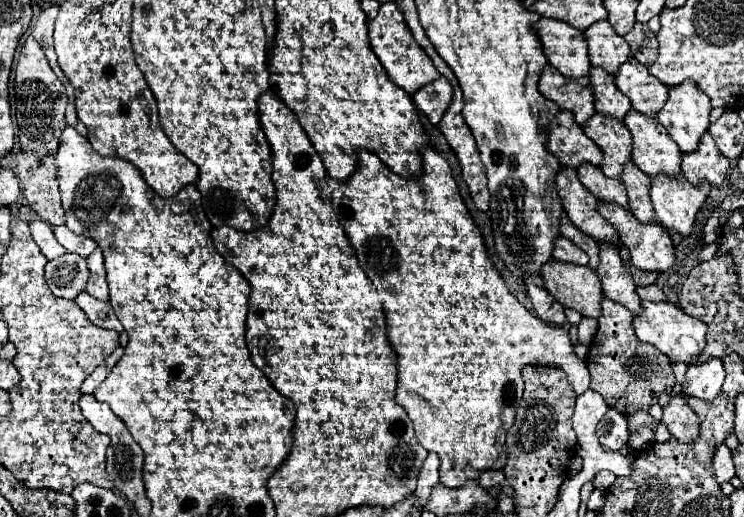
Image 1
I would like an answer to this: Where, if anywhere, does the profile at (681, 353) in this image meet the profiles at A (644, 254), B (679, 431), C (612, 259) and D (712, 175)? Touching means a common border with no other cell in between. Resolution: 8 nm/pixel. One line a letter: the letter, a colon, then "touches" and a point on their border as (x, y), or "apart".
A: apart
B: apart
C: touches (642, 309)
D: apart

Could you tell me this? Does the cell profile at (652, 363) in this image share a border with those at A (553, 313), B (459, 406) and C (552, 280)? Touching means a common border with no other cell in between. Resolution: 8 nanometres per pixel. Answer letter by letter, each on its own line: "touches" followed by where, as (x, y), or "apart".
A: apart
B: touches (589, 374)
C: touches (601, 308)

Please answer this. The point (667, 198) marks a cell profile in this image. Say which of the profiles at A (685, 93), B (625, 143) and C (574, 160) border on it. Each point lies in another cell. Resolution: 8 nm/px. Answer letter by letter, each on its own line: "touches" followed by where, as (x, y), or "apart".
A: apart
B: apart
C: apart

